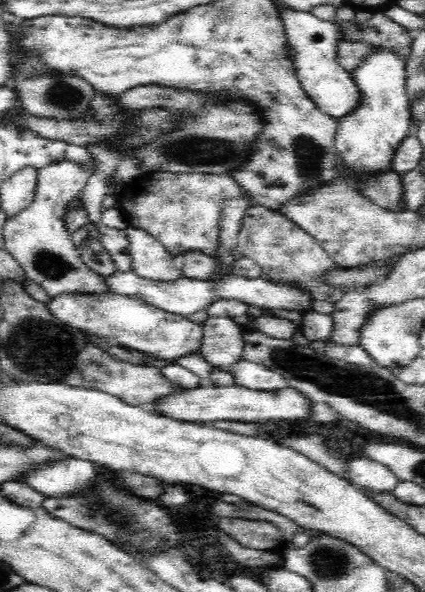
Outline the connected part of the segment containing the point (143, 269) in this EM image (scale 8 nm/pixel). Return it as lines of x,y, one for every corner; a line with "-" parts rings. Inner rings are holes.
128,225
124,229
134,271
143,278
174,281
182,270
174,266
173,255
148,230

